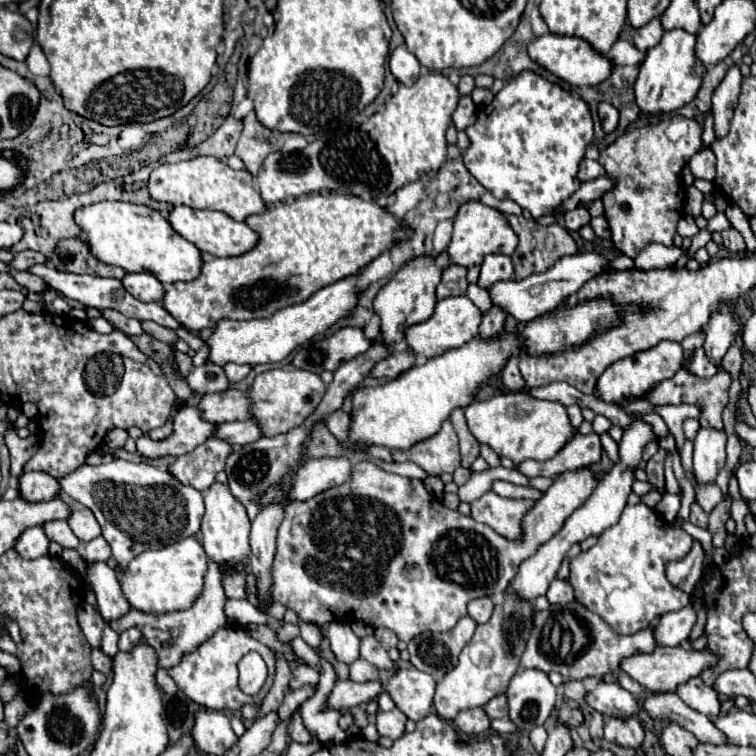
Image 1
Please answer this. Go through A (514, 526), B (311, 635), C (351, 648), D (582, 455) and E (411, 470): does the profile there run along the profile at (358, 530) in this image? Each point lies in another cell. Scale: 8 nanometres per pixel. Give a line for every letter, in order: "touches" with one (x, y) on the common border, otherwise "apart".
A: touches (500, 533)
B: touches (310, 621)
C: touches (339, 620)
D: touches (572, 470)
E: touches (395, 472)

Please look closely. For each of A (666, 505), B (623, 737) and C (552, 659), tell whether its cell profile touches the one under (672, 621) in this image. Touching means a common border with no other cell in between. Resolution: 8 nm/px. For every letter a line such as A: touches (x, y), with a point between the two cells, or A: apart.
A: apart
B: apart
C: touches (654, 636)

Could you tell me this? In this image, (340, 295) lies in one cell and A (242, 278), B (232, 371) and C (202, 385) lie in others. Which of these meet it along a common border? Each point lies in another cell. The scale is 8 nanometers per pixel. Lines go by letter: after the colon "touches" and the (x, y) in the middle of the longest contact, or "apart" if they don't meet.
A: touches (290, 304)
B: touches (238, 363)
C: touches (216, 363)

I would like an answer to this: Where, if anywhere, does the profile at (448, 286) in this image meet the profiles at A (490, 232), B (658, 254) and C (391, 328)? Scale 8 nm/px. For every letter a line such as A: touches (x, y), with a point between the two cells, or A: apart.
A: touches (458, 265)
B: apart
C: touches (437, 285)

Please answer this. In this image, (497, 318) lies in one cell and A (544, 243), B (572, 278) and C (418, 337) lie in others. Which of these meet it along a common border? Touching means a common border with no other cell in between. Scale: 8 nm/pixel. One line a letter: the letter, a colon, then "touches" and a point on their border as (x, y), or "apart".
A: apart
B: touches (501, 307)
C: touches (480, 324)

